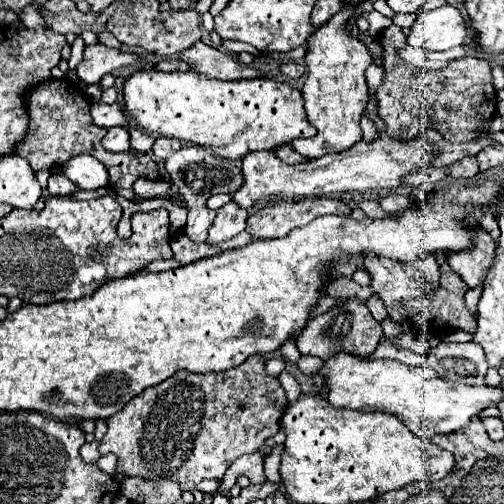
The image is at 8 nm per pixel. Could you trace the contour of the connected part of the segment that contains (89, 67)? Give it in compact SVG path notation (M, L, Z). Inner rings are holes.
M92 45L84 49L84 59L78 65L76 73L86 85L98 83L106 73L112 73L118 67L128 67L128 65L144 65L150 67L146 59L142 59L138 53L128 53L120 49L112 49L106 45Z

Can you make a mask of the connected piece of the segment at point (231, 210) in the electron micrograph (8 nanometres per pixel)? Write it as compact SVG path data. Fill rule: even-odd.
M230 201L228 205L224 205L222 209L216 211L216 219L208 231L208 245L220 245L222 241L228 241L232 237L236 237L240 231L246 229L246 211L240 211L240 207Z

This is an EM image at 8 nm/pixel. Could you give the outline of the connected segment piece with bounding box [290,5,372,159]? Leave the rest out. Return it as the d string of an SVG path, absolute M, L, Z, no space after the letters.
M344 5L326 25L322 25L308 37L308 77L302 87L302 97L306 101L304 107L308 121L318 129L318 133L312 139L294 139L290 143L290 147L306 159L346 151L362 139L360 117L368 105L368 83L364 71L372 63L372 53L362 41L348 35L348 31L344 29L346 21L352 15L354 7Z

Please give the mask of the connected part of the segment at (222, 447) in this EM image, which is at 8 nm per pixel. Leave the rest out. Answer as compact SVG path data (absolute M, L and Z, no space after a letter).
M252 355L240 367L224 373L176 373L164 383L144 389L120 413L108 419L108 431L98 449L100 455L118 455L118 473L126 477L172 479L186 491L196 491L196 485L204 479L222 479L240 455L258 451L280 429L280 417L288 401L280 381L266 375L264 363L262 355Z

